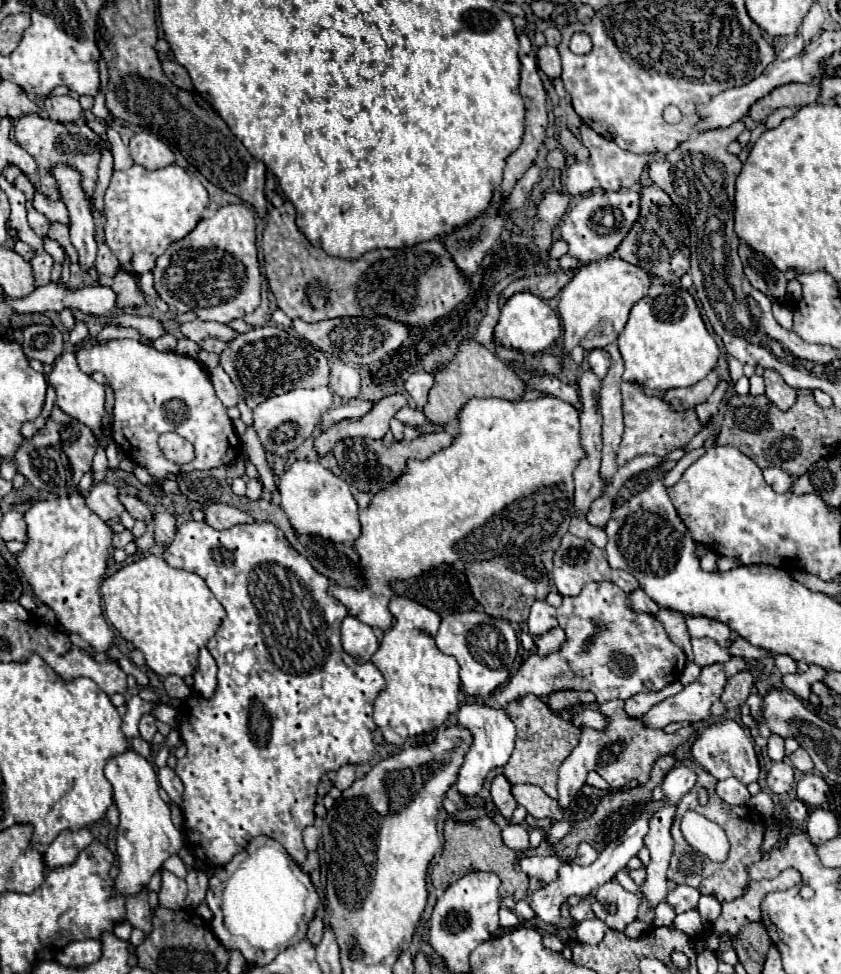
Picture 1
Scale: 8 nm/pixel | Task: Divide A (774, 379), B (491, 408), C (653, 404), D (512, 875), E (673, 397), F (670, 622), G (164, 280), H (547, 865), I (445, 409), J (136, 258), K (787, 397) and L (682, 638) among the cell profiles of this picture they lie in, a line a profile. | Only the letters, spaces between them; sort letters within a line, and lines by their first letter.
A K
B
C
D
E
F L
G
H
I
J

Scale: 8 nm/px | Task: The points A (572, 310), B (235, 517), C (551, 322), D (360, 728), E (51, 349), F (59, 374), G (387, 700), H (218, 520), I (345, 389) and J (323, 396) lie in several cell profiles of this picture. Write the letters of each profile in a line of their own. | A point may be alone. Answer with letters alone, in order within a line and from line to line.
A
B H
C
D
E
F
G
I
J

